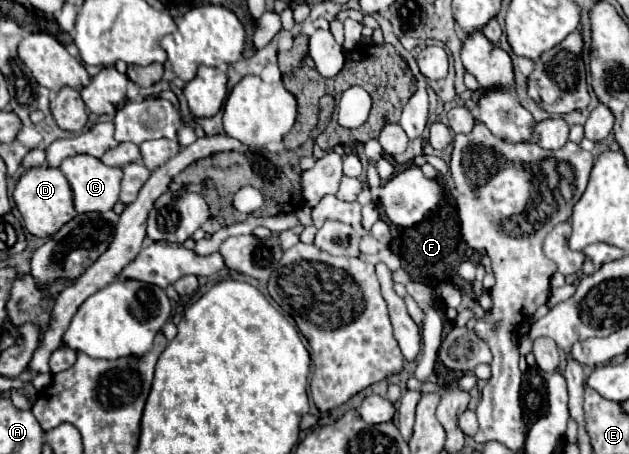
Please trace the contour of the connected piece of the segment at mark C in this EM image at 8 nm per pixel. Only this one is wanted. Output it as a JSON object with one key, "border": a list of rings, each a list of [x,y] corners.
{"border":[[[74,155],[62,161],[60,171],[70,183],[78,213],[110,211],[116,205],[122,169],[108,167],[90,155]]]}

